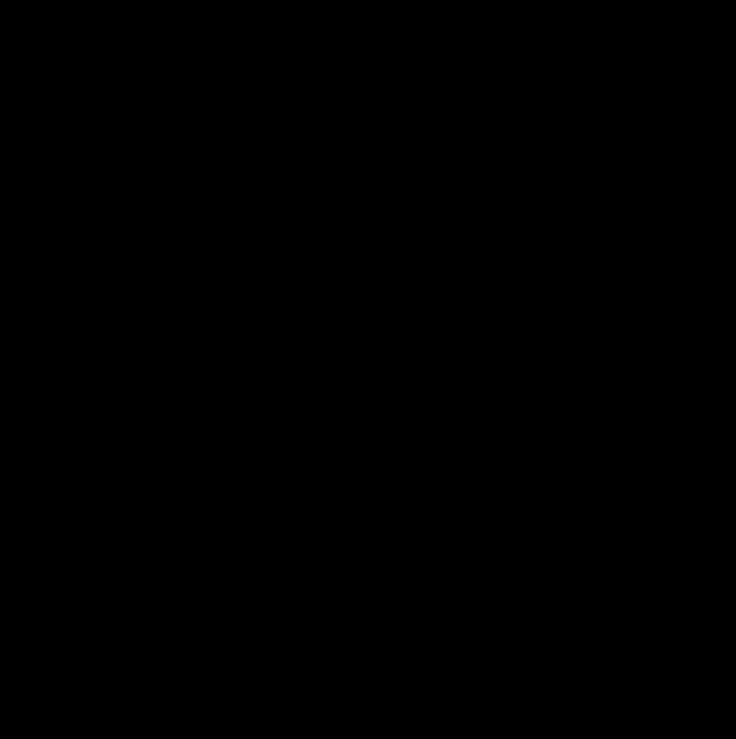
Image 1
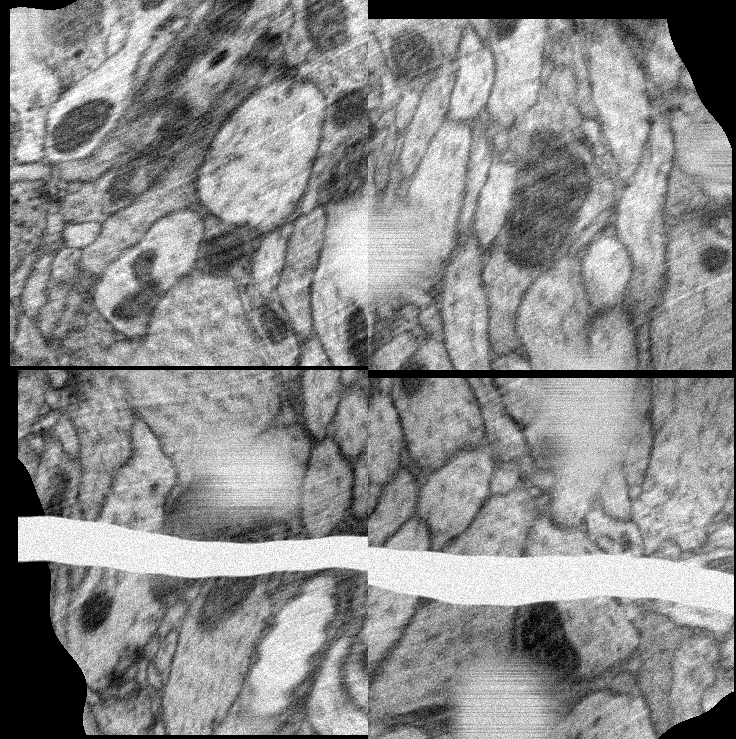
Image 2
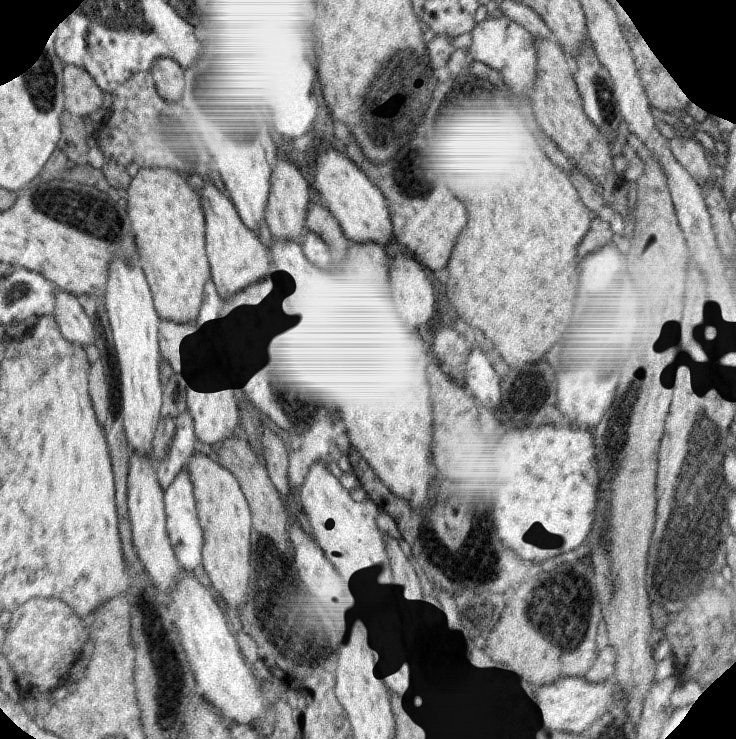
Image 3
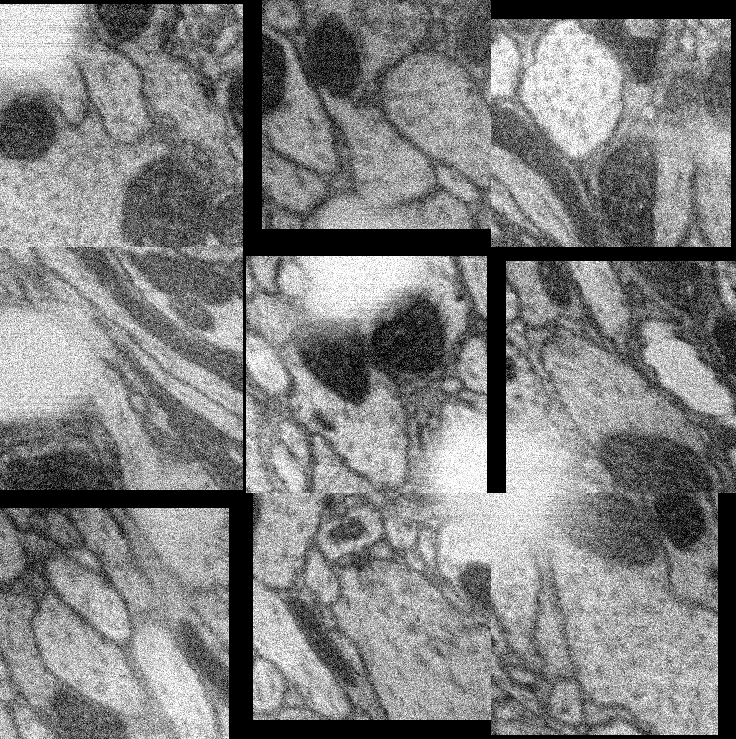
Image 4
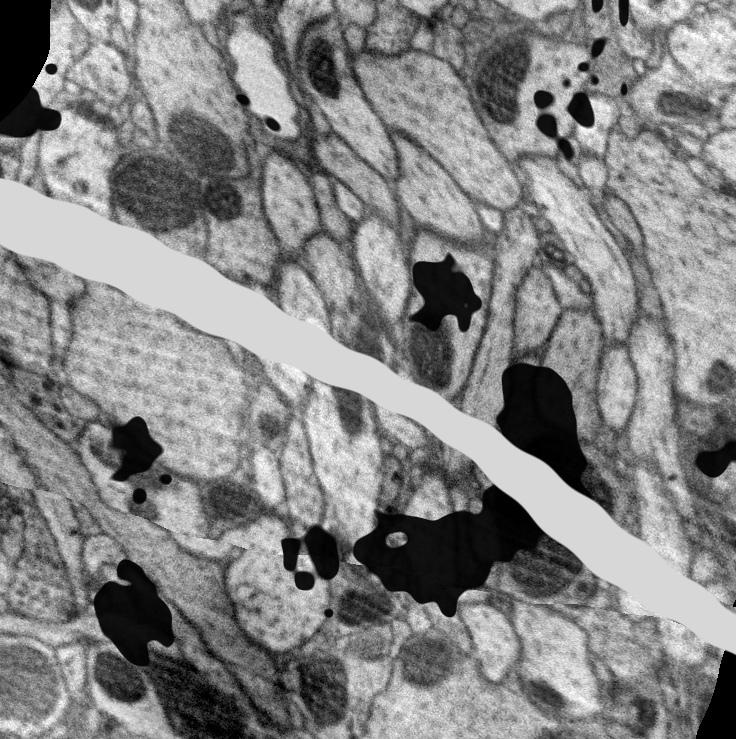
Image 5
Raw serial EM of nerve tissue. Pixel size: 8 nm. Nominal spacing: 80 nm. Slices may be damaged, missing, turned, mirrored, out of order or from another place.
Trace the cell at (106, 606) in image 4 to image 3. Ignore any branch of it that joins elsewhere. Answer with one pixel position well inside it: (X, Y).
(182, 524)

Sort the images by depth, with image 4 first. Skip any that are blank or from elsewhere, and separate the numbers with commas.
4, 3, 5, 2

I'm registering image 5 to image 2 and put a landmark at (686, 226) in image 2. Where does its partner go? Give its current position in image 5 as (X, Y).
(696, 420)

